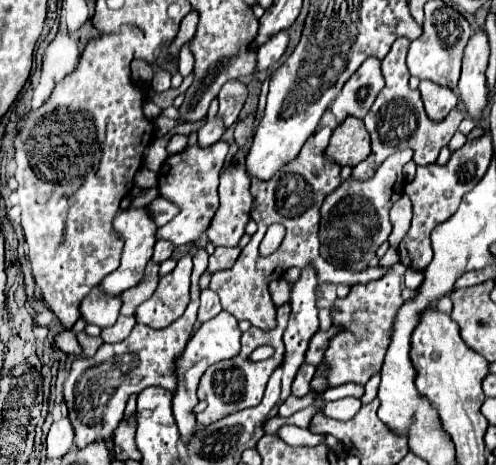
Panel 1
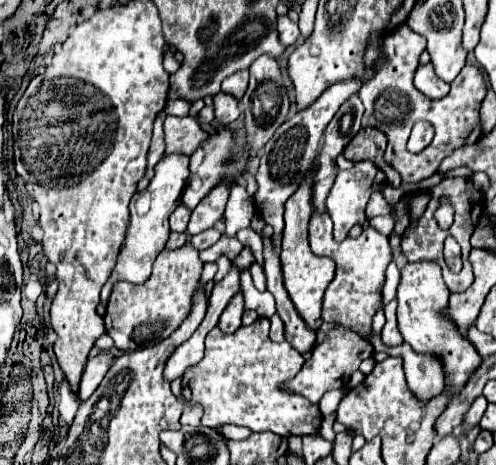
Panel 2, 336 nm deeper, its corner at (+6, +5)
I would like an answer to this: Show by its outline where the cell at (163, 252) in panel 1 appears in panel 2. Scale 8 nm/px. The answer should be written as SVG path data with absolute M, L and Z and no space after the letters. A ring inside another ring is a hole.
M184 205L176 207L176 211L170 215L170 231L184 233L188 225L188 217L190 217L190 209L186 209Z

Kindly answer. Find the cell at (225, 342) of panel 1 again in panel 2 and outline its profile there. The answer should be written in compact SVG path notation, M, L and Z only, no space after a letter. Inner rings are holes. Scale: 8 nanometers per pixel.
M236 293L230 299L230 303L226 305L224 313L220 315L218 329L222 329L222 333L234 333L240 327L242 311L244 311L244 297L242 297L242 293Z

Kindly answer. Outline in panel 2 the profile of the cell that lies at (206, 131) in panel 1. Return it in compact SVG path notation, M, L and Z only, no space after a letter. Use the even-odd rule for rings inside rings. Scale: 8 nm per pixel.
M218 93L214 97L214 115L216 115L216 125L220 127L226 127L230 125L232 121L238 119L240 115L240 109L238 109L238 101L226 93Z

